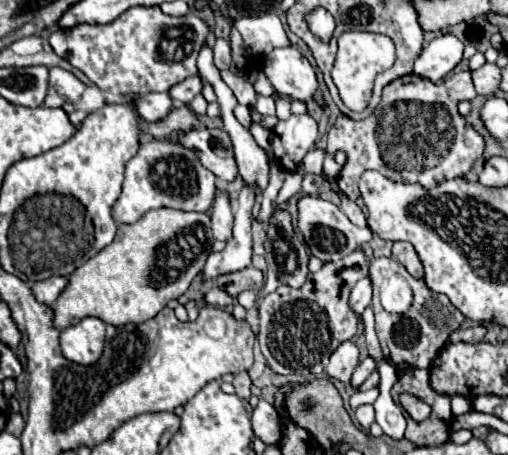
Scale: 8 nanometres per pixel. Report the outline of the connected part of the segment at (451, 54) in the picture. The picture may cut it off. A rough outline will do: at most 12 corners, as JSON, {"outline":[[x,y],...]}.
{"outline":[[441,35],[423,49],[413,73],[441,81],[461,59],[463,43]]}

